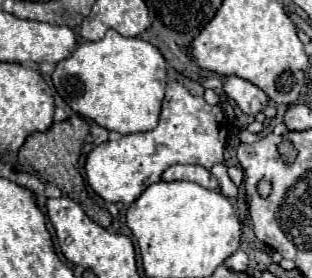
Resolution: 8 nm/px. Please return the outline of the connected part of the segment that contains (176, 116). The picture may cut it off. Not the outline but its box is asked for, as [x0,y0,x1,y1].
[86,82,228,204]

